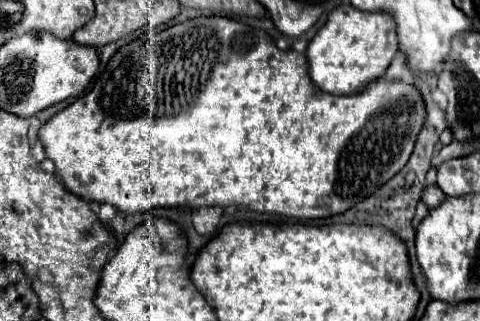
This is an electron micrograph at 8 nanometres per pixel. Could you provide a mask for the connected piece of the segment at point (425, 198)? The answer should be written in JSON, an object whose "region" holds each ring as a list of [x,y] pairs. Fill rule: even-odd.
{"region":[[[428,185],[428,187],[424,187],[424,191],[422,191],[422,203],[424,203],[428,209],[434,209],[434,207],[442,205],[444,199],[446,199],[446,195],[438,189],[438,185]]]}

